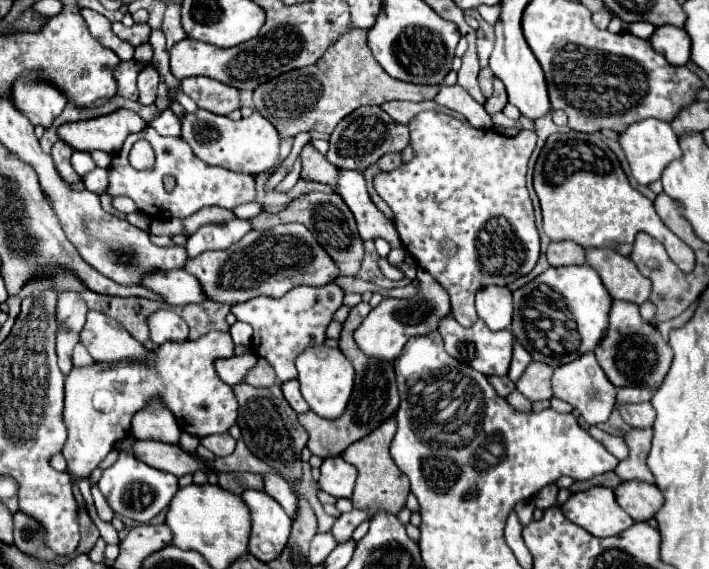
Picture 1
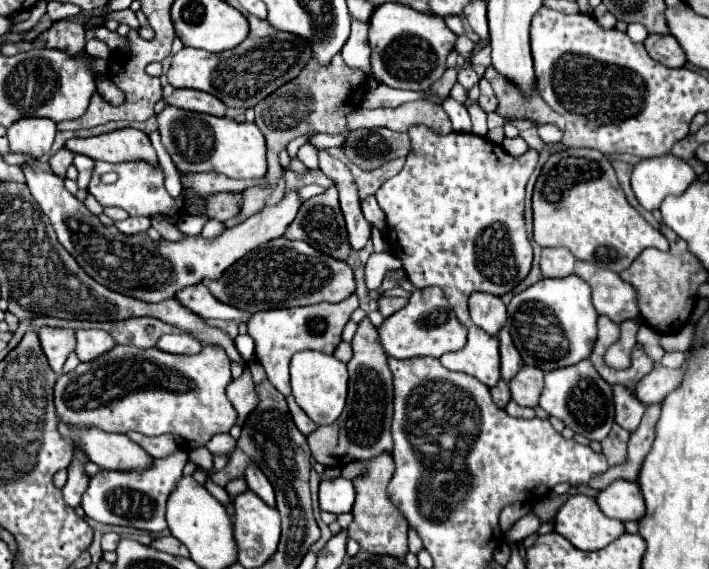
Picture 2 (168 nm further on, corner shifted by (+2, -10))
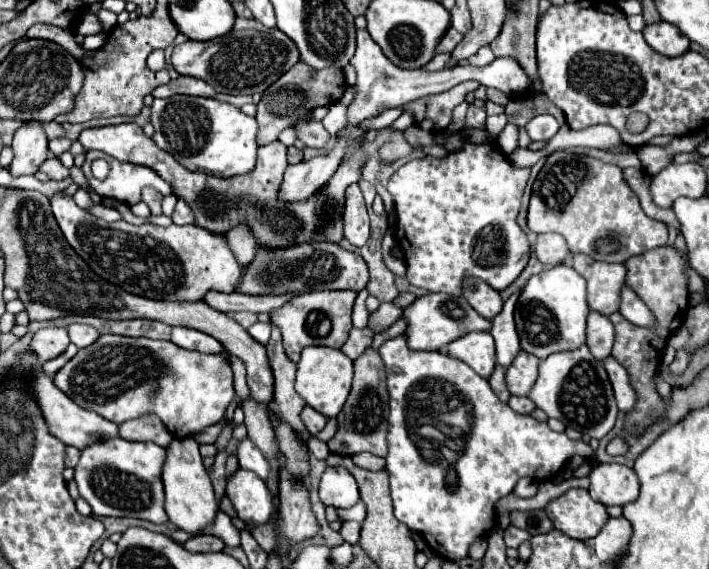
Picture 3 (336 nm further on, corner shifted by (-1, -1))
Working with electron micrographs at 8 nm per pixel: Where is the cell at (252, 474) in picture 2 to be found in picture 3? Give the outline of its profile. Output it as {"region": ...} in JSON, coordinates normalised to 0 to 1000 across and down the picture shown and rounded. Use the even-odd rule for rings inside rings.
{"region":[[[353,770],[339,773],[339,784],[336,784],[333,801],[336,801],[336,808],[339,808],[339,822],[347,822],[347,826],[361,830],[370,844],[378,840],[381,815],[370,805],[370,794],[358,784],[358,777],[355,777]]]}

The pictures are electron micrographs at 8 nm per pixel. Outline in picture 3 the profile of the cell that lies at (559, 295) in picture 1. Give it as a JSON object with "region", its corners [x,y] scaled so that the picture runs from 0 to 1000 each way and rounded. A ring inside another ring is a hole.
{"region":[[[798,464],[767,475],[745,492],[725,548],[736,615],[770,629],[787,615],[810,615],[827,601],[827,492]]]}

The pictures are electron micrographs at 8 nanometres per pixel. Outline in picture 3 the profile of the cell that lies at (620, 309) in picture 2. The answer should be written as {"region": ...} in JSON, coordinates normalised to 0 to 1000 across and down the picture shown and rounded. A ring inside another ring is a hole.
{"region":[[[812,446],[807,471],[829,496],[829,538],[838,548],[860,555],[872,548],[874,506],[883,492],[880,464],[841,460],[827,446]]]}

